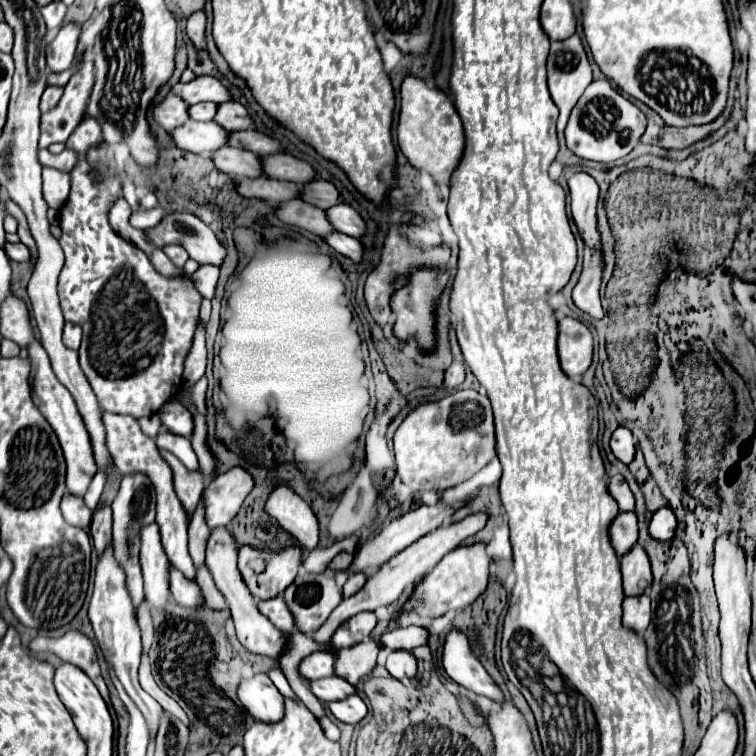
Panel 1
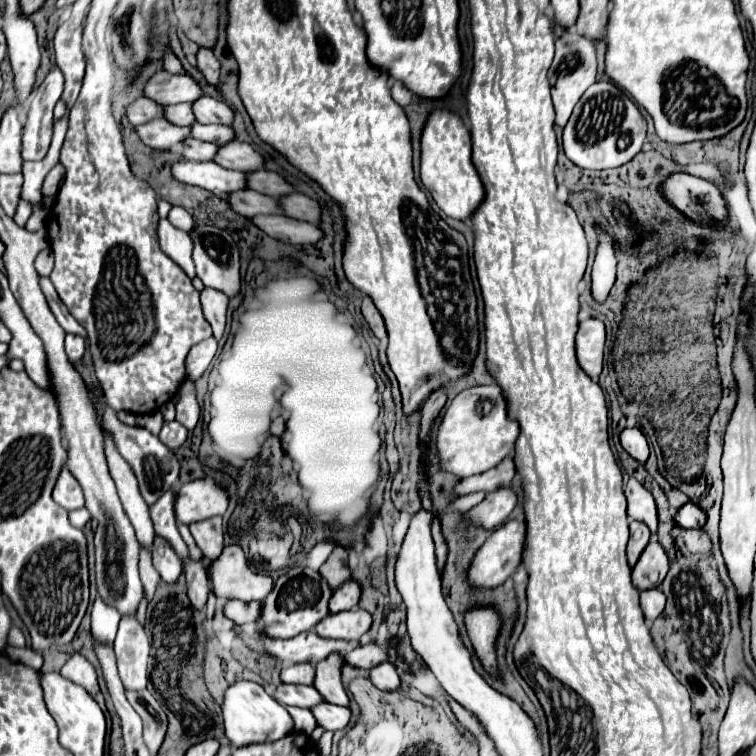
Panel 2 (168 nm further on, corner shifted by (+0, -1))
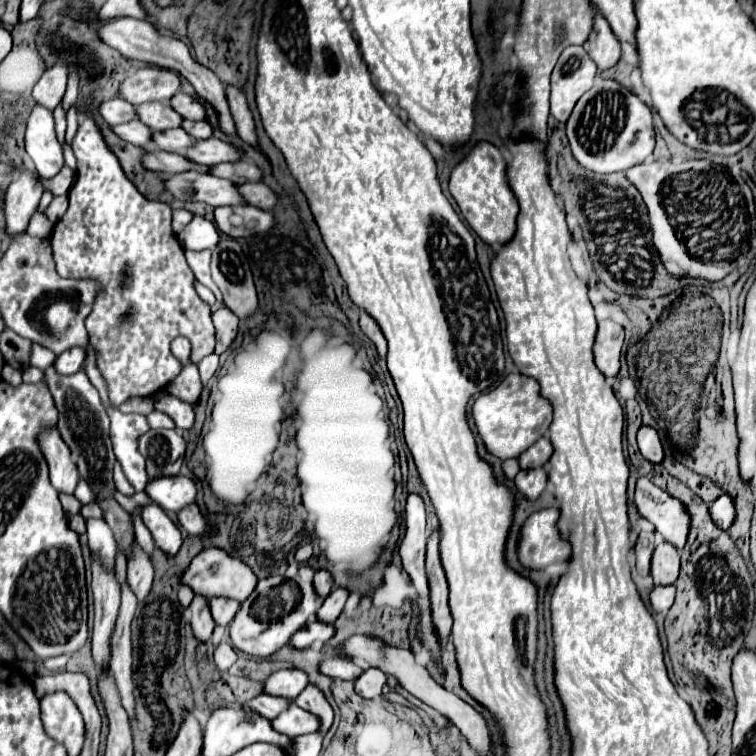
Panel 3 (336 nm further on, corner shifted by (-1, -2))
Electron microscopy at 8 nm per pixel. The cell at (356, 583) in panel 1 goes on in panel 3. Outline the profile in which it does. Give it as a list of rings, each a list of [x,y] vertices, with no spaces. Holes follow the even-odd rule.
[[[333,589],[327,599],[323,601],[321,609],[317,609],[317,619],[323,621],[323,623],[335,623],[335,619],[341,615],[343,611],[343,605],[347,601],[347,595],[349,591],[347,589]]]

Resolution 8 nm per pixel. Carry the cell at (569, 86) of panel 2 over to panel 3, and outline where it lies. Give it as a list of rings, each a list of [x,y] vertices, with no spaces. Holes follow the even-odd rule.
[[[567,47],[551,75],[551,115],[565,123],[575,107],[575,101],[593,87],[597,65],[583,47]]]

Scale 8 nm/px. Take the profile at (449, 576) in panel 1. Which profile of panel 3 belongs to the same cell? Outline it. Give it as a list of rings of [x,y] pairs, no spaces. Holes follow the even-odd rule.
[[[559,507],[533,513],[521,533],[519,557],[525,567],[551,571],[557,563],[571,559],[571,545],[557,529]]]

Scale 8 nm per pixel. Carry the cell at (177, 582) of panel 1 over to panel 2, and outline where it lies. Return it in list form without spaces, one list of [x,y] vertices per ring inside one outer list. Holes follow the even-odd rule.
[[[156,538],[152,546],[152,558],[154,558],[154,568],[158,570],[160,578],[166,584],[176,584],[176,580],[182,574],[182,560],[176,556],[176,552],[164,540]]]

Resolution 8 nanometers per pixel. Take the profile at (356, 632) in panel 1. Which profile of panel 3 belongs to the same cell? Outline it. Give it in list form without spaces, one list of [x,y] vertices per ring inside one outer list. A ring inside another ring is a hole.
[[[309,621],[309,625],[303,625],[291,639],[289,645],[295,649],[305,649],[311,643],[327,643],[335,635],[335,627],[321,621]]]

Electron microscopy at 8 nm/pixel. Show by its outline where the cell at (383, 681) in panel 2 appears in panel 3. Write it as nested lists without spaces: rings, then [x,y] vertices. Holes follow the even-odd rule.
[[[371,667],[355,679],[355,691],[365,699],[375,699],[381,695],[385,683],[387,683],[387,675],[381,669]]]

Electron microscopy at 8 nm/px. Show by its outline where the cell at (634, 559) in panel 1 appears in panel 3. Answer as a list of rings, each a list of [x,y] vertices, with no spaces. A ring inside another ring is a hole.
[[[669,543],[657,545],[651,561],[651,577],[655,585],[675,583],[679,577],[679,561],[681,561],[679,551],[673,545]]]

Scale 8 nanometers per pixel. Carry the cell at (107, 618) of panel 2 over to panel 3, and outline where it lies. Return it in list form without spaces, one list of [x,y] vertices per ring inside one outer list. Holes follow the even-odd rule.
[[[87,519],[87,535],[89,535],[89,547],[95,551],[105,565],[113,565],[115,561],[115,539],[113,531],[105,525],[103,519]]]

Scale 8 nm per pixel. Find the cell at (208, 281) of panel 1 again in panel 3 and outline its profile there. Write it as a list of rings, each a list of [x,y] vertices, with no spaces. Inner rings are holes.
[[[221,307],[213,313],[213,323],[215,323],[215,329],[217,329],[215,353],[221,355],[233,345],[233,341],[237,337],[237,331],[239,331],[239,319],[231,309]]]

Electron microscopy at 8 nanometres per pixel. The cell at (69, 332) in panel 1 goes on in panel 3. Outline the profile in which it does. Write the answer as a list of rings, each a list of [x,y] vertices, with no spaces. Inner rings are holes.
[[[73,347],[73,349],[65,351],[65,353],[61,353],[55,359],[57,373],[61,373],[61,375],[73,375],[73,373],[77,373],[83,367],[83,357],[85,357],[85,353],[79,347]]]

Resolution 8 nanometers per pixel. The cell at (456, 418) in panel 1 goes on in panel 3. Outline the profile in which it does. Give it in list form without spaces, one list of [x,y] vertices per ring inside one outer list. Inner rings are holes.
[[[509,373],[495,389],[481,393],[473,403],[477,431],[481,433],[487,449],[501,459],[517,457],[539,437],[543,437],[553,421],[551,415],[553,407],[545,401],[545,397],[541,397],[541,387],[533,381],[533,377],[525,377],[523,373]]]

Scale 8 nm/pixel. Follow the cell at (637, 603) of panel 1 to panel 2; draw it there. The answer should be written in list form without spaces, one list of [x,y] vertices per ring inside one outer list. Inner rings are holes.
[[[658,588],[640,592],[640,608],[642,608],[644,618],[648,622],[652,622],[654,618],[660,616],[660,612],[664,610],[664,604],[666,604],[666,598],[664,598],[664,594]]]

